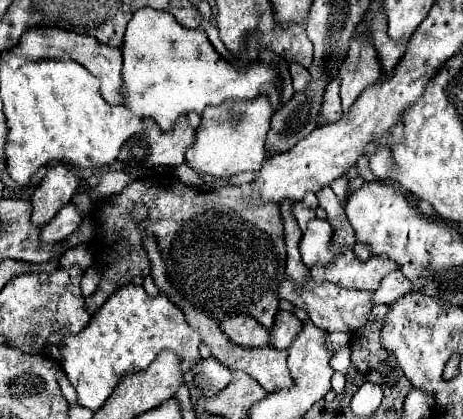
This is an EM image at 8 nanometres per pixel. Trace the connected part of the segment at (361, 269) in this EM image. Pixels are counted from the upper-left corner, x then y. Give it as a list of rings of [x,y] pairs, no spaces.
[[[331,239],[331,253],[333,261],[329,267],[313,265],[311,277],[319,283],[331,281],[339,287],[359,289],[359,291],[375,291],[381,279],[397,269],[397,263],[383,255],[371,255],[367,261],[359,261],[351,247],[337,245]]]

